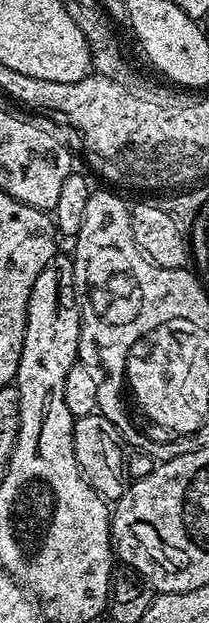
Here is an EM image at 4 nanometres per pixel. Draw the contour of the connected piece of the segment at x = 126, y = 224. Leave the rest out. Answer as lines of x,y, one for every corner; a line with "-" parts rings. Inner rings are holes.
95,188
91,192
88,211
84,211
82,226
73,242
74,286
82,310
82,341
90,341
103,372
104,389
99,389
97,410
124,431
130,423
127,407
120,407
126,389
118,387
126,387
128,351
148,331
166,322
166,313
170,313
170,285
166,281
170,281
170,273
162,273
164,267
154,264
134,242
128,201
106,189

